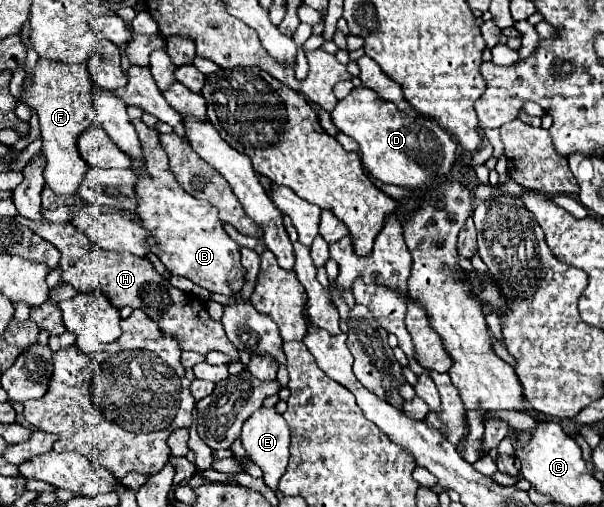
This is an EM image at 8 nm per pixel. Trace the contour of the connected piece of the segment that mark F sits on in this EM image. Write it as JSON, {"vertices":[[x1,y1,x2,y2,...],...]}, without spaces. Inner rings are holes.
{"vertices":[[38,59,34,67,32,85,30,89,24,89,20,97,20,101,36,109,40,117,42,155,46,157,44,179,46,179,46,185,56,195,74,197,88,171,88,163,80,157,76,145,78,145,78,137,94,125,96,113,92,103,92,87,94,87,94,81,90,81,88,67]]}

